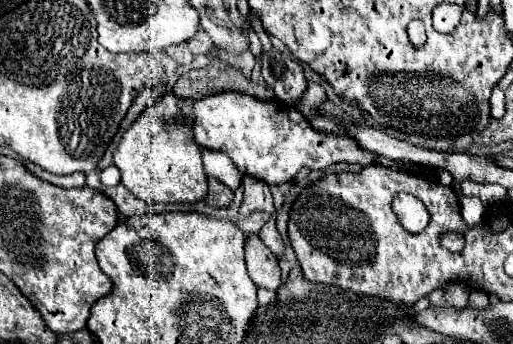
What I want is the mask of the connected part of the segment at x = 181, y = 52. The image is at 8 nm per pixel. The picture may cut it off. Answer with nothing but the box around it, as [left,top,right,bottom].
[166,43,193,65]

